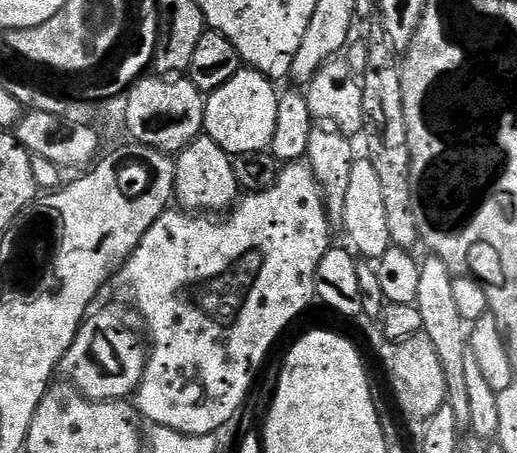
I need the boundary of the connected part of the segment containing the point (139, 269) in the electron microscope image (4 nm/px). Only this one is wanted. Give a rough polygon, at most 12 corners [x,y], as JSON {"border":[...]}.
{"border":[[312,169],[169,210],[116,273],[139,415],[213,435],[316,296]]}

